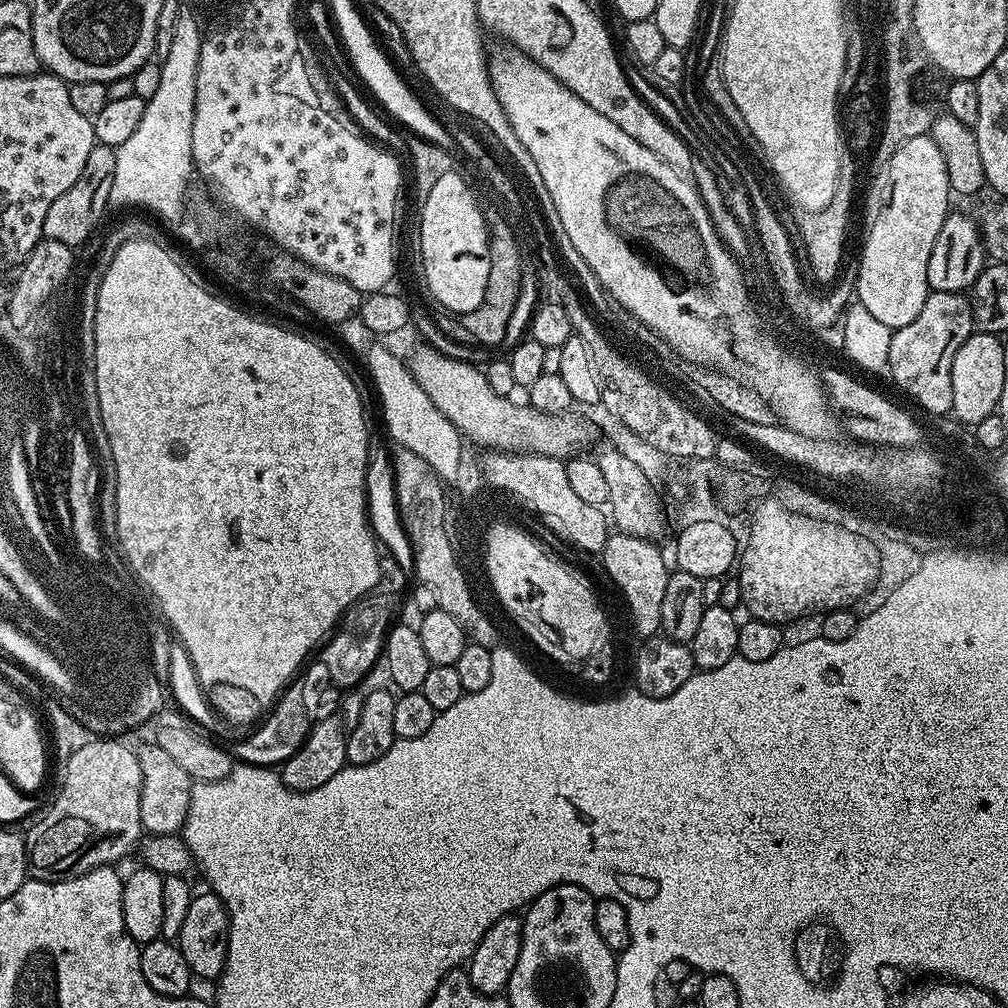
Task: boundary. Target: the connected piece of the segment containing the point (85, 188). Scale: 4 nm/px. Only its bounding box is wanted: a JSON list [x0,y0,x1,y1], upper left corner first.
[43,144,116,250]

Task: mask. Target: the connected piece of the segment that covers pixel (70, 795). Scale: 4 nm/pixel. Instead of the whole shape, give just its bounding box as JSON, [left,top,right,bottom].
[26,738,144,880]

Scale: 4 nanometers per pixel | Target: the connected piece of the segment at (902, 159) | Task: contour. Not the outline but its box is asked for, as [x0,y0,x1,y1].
[856,135,950,330]

